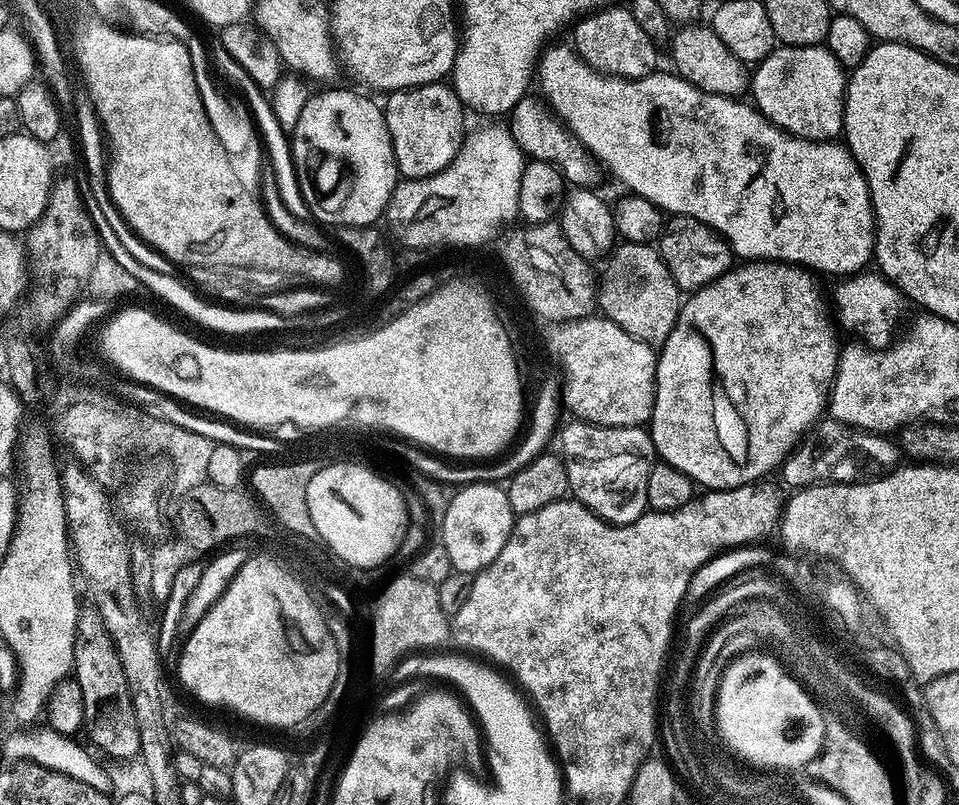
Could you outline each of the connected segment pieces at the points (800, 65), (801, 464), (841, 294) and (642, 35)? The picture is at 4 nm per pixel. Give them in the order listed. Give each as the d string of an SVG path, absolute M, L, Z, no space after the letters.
M777 46L755 65L750 76L750 100L754 107L775 128L803 140L832 142L843 133L845 91L845 69L824 46Z
M824 418L808 429L804 439L780 465L778 476L781 476L792 490L825 482L855 484L891 472L901 460L902 453L895 439L879 432L865 432L852 424Z
M865 270L859 274L853 274L847 278L841 279L839 281L839 283L837 283L837 284L840 284L836 288L836 316L837 317L835 316L835 319L838 321L838 324L839 324L838 319L840 319L840 324L842 327L845 328L846 331L857 332L857 334L860 335L861 338L865 340L865 341L864 340L861 340L861 341L863 341L863 343L865 345L867 345L867 347L869 349L883 350L883 349L889 347L889 345L891 345L893 343L893 340L894 340L894 338L892 338L892 335L895 334L896 327L898 327L900 324L900 315L902 315L904 312L904 304L906 305L905 297L902 295L900 289L897 288L895 284L890 283L887 280L887 278L885 278L885 276L879 275L875 271L872 271L872 270Z
M604 6L577 19L575 24L576 29L572 32L573 38L576 39L574 47L592 68L610 76L624 76L628 80L637 80L657 71L657 45L646 34L646 30L642 30L642 26L634 22L634 14L627 7Z

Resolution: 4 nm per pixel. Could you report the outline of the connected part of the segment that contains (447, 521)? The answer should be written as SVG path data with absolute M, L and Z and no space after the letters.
M496 482L465 483L453 494L444 512L442 544L450 554L453 569L460 574L475 574L491 568L514 535L516 522L510 498L501 485L499 488Z

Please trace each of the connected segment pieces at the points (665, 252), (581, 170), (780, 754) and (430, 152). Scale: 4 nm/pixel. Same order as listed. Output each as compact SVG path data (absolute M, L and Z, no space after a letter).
M672 216L660 233L658 251L666 262L681 293L691 294L710 284L729 271L734 264L734 253L727 240L712 228L692 216Z
M532 94L524 95L511 110L510 131L514 142L525 157L553 164L563 174L569 185L578 188L589 187L588 160L590 161L590 153L588 149L560 123L559 119L535 95L533 96Z
M764 650L737 655L725 667L714 705L718 714L714 727L720 738L752 754L765 770L800 770L820 755L824 729L820 727L820 716L816 717L816 707L808 704L800 688L786 679L773 660L766 659Z
M447 83L423 84L387 93L382 107L394 146L397 173L406 180L434 176L452 164L466 139L466 109Z

